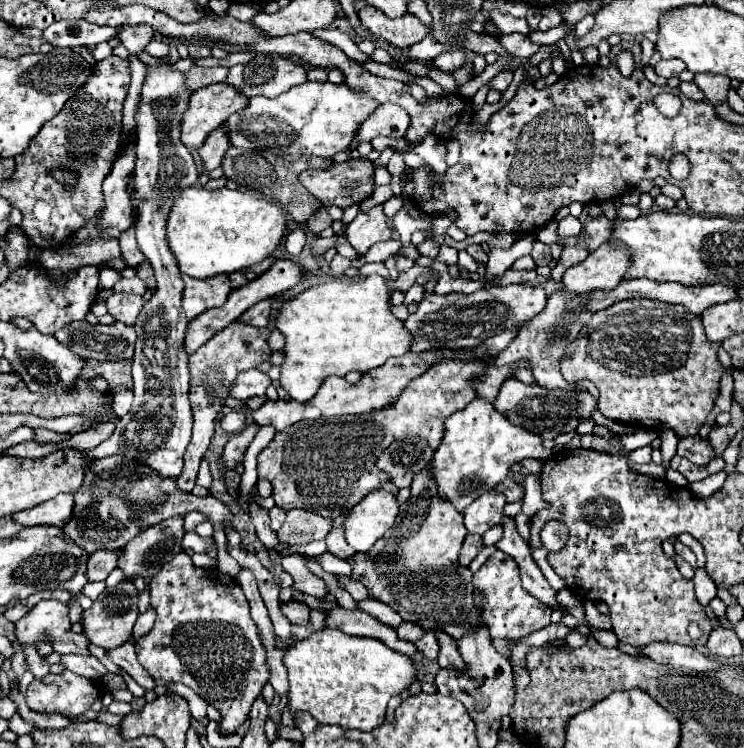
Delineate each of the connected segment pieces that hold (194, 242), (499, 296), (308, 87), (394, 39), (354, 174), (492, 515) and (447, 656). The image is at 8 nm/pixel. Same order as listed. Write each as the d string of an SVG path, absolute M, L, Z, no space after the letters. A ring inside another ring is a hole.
M189 186L175 200L167 216L167 244L177 260L179 272L183 276L191 276L197 280L203 280L221 272L225 274L239 272L243 268L259 264L279 246L283 234L285 234L285 216L275 204L255 198L251 194L245 194L239 190L227 190L227 188L205 190L203 186Z
M529 284L495 286L489 290L483 288L473 294L429 294L423 298L417 312L409 314L405 324L409 332L415 332L413 352L425 352L429 348L473 348L489 336L501 334L505 330L515 330L523 322L531 320L545 308L545 302L545 290L541 286Z
M305 82L301 86L291 88L289 92L279 94L277 98L265 98L255 96L249 100L249 106L231 114L227 122L223 124L229 132L231 144L247 150L259 150L259 152L271 152L277 156L323 156L333 158L339 152L351 150L351 144L361 128L361 124L375 112L379 102L371 96L365 96L363 92L351 90L347 84L331 84L331 82Z
M363 6L359 10L359 18L365 28L369 28L375 36L391 42L397 48L409 48L427 36L427 26L413 14L401 18L389 18L385 12L373 6Z
M351 158L343 164L333 164L327 170L305 170L299 176L299 182L315 194L325 206L337 206L341 210L347 210L353 204L361 204L373 194L375 182L373 182L373 162L361 160L361 158Z
M491 488L487 494L479 496L465 508L465 526L469 534L485 534L491 526L503 524L503 506L505 506L505 494L497 492L497 488Z
M441 630L441 632L437 632L437 640L439 640L439 658L437 658L437 662L439 662L441 668L451 668L451 670L457 670L457 672L463 672L463 670L469 668L463 662L463 658L459 656L457 644L449 634L445 634Z

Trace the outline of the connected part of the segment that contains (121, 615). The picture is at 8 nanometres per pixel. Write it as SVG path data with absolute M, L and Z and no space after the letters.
M119 582L113 588L105 588L101 596L93 602L89 610L83 612L85 620L85 634L95 646L101 646L105 650L119 648L121 644L133 640L133 624L139 616L139 592L133 582Z

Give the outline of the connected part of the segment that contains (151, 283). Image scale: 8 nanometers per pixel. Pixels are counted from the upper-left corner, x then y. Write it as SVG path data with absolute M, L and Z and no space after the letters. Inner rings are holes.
M145 260L145 262L141 262L135 270L137 270L137 278L141 278L141 280L145 282L147 290L153 292L153 290L155 290L155 276L153 276L153 268L151 268L151 264Z

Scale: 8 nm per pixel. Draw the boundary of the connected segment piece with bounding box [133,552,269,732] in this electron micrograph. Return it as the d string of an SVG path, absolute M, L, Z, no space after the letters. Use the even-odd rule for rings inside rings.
M177 554L171 562L151 580L151 604L157 610L155 626L149 634L135 638L137 658L149 672L155 684L165 686L169 682L181 682L197 692L207 704L213 704L223 716L223 732L235 732L249 716L249 708L261 694L263 684L269 680L269 668L265 662L265 650L259 640L259 630L249 616L249 602L235 578L221 574L213 568L193 566L187 554Z

